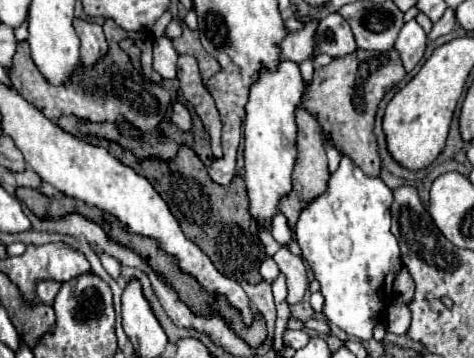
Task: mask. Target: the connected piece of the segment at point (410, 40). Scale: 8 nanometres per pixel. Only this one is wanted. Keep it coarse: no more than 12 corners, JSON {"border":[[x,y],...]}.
{"border":[[407,21],[395,41],[405,71],[421,61],[425,31]]}

